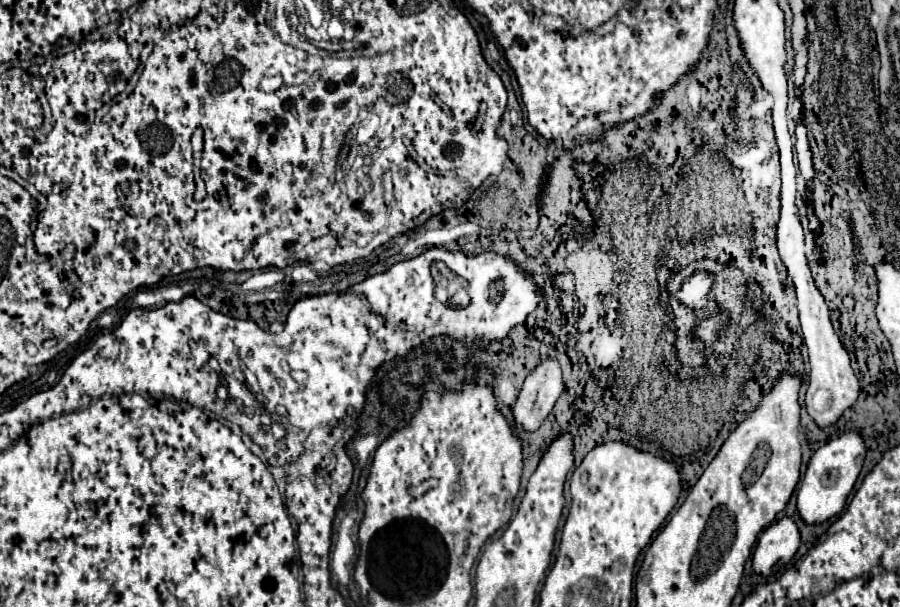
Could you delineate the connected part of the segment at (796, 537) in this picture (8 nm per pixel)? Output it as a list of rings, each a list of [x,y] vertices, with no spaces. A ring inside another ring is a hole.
[[[790,516],[770,524],[758,538],[754,550],[754,570],[762,576],[770,576],[778,566],[792,560],[800,546],[800,532],[796,522]]]

